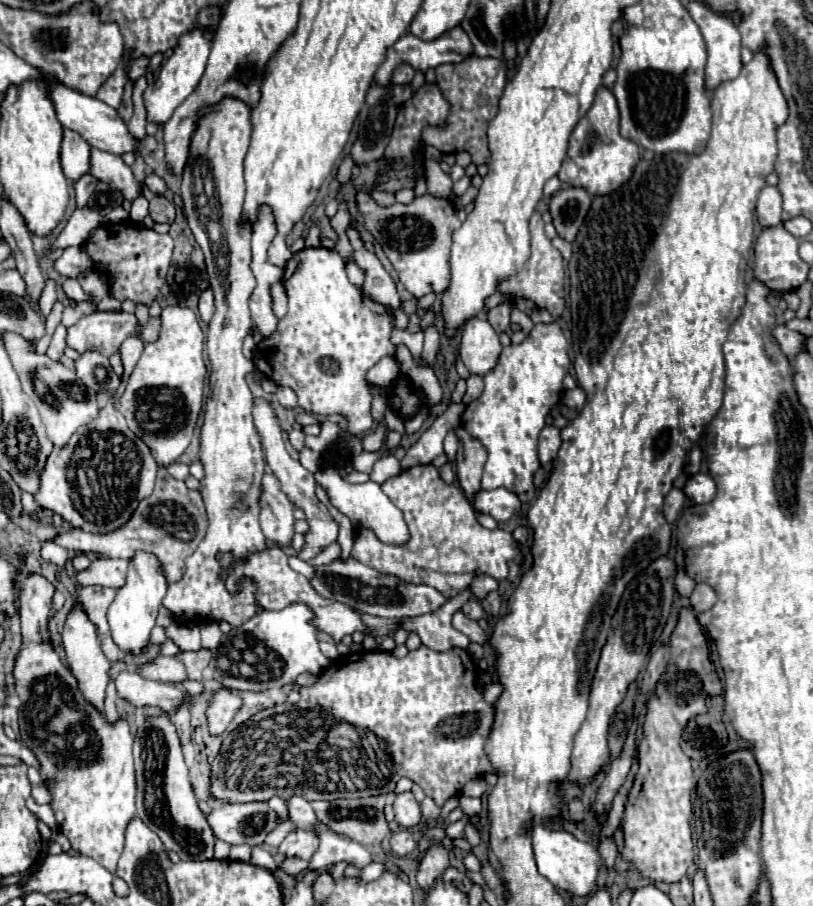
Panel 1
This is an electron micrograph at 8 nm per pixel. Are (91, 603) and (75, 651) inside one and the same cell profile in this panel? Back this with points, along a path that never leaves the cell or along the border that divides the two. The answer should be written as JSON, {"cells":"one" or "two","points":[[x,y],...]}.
{"cells":"two","points":[[76,602],[79,603],[82,610],[88,615],[90,622],[96,626],[96,630],[101,638]]}

